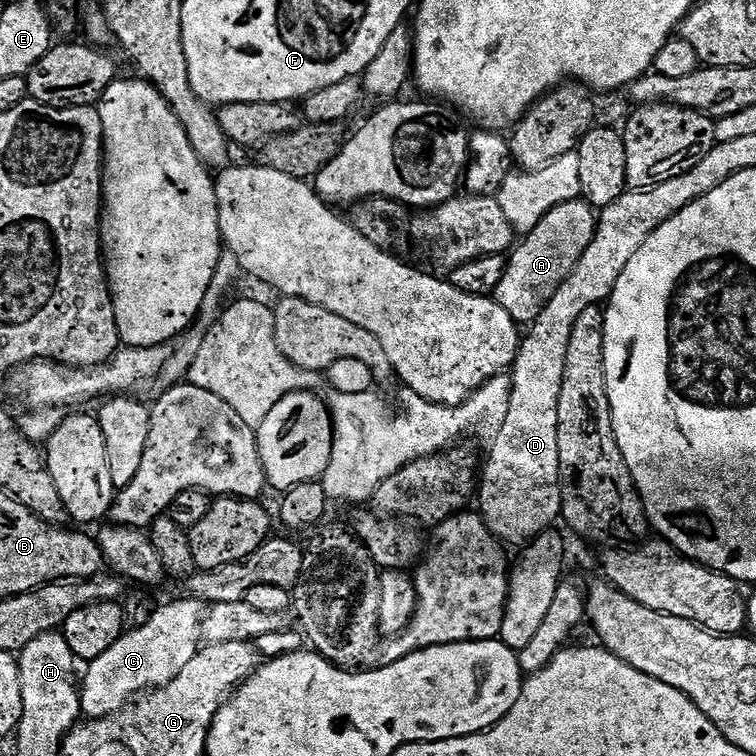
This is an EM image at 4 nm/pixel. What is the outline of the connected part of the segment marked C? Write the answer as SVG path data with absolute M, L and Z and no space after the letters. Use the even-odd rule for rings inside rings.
M183 598L184 600L172 600L169 604L161 603L156 612L146 622L146 626L125 631L124 635L106 650L106 654L98 654L98 658L87 661L85 670L82 672L82 683L80 689L80 711L85 717L97 720L103 716L114 714L131 704L137 696L154 688L161 688L174 678L178 678L178 673L186 667L186 662L194 658L194 654L202 647L202 637L204 634L204 614L206 604L202 600L195 598Z

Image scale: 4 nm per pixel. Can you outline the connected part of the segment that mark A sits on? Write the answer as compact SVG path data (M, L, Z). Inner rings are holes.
M581 198L571 200L562 206L554 206L534 230L530 230L523 237L524 240L511 249L507 257L508 269L498 282L494 293L494 299L514 318L517 325L531 326L542 314L546 302L554 298L554 294L566 282L566 278L578 266L582 254L586 254L586 246L596 233L596 222L598 216L591 204ZM520 244L520 245L519 245Z

